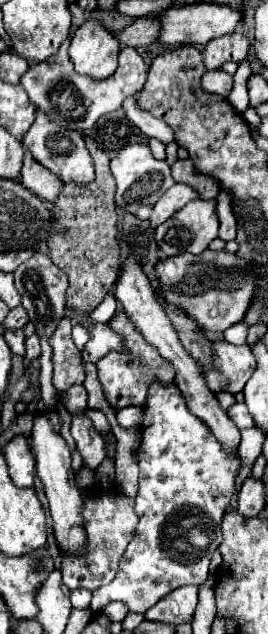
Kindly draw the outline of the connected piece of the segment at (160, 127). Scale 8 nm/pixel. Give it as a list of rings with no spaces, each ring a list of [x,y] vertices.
[[[132,97],[126,99],[122,107],[124,107],[124,111],[126,111],[126,117],[128,117],[144,135],[154,137],[154,139],[160,139],[164,145],[168,145],[168,143],[174,141],[174,131],[172,131],[162,119],[158,119],[158,117],[150,115],[148,111],[140,109]]]

